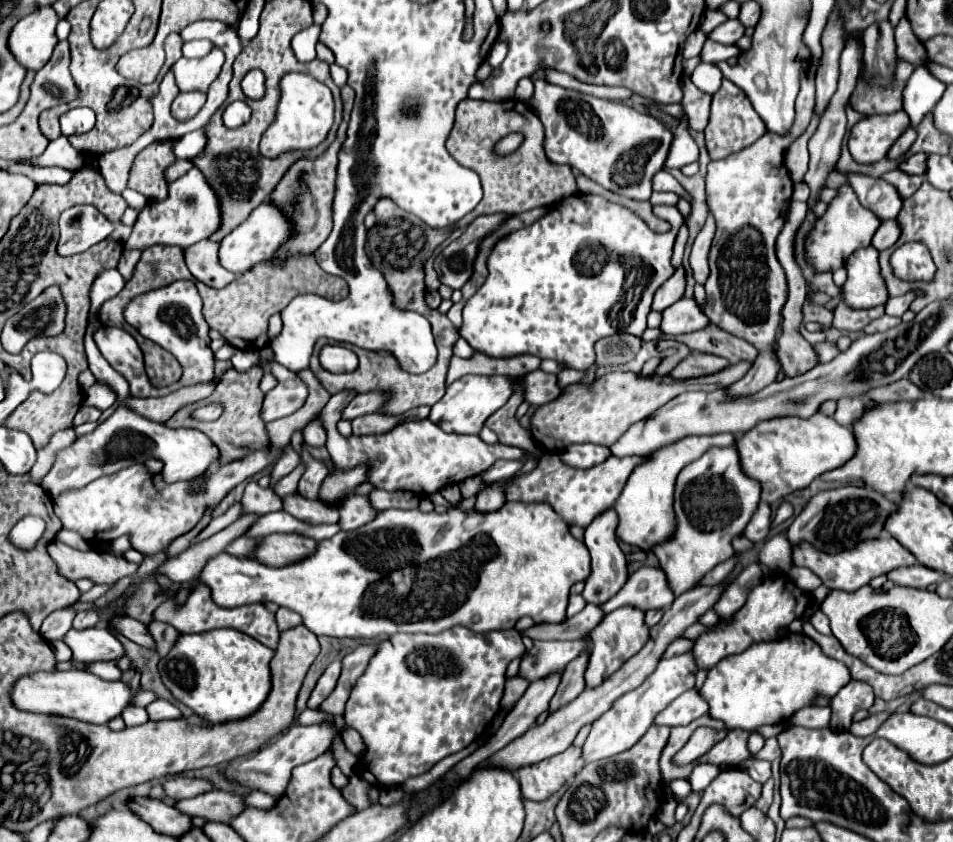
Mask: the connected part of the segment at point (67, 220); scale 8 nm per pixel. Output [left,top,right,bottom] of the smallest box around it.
[58,205,140,255]

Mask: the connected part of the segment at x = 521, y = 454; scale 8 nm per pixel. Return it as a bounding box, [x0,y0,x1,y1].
[318,391,530,495]

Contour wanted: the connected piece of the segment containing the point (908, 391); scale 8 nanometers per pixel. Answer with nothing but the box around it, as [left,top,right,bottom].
[862,379,924,401]

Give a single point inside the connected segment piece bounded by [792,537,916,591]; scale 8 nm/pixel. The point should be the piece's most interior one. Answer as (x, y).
(849, 570)

